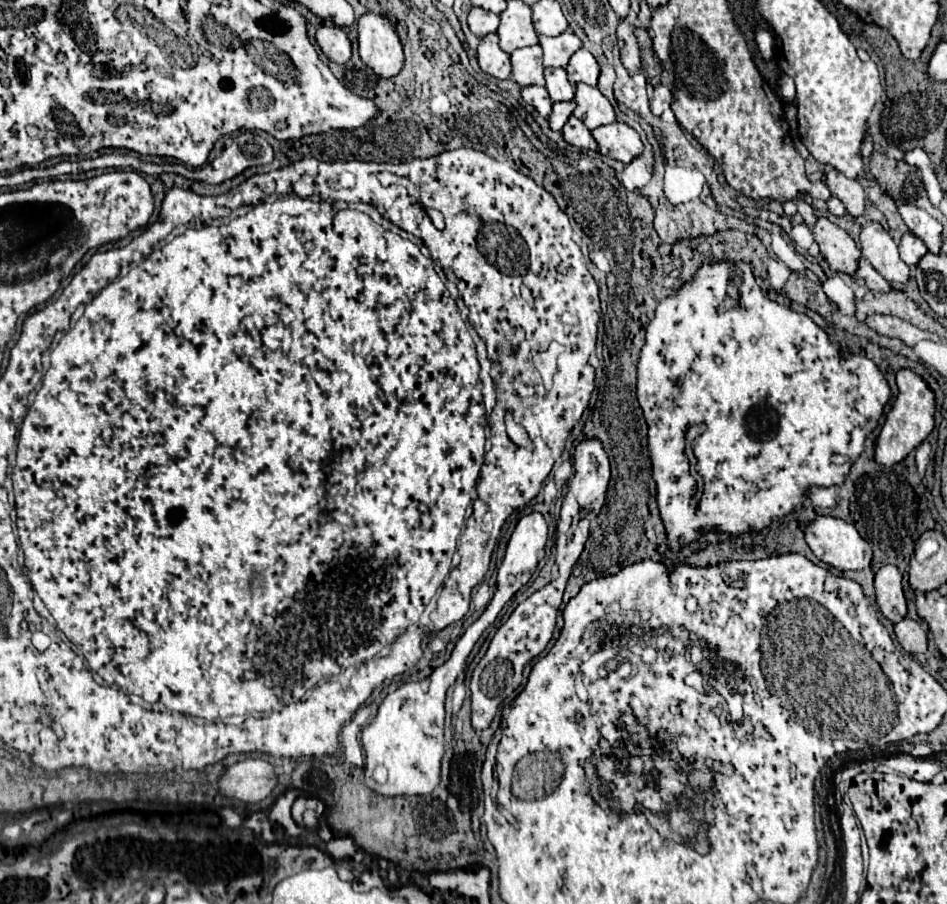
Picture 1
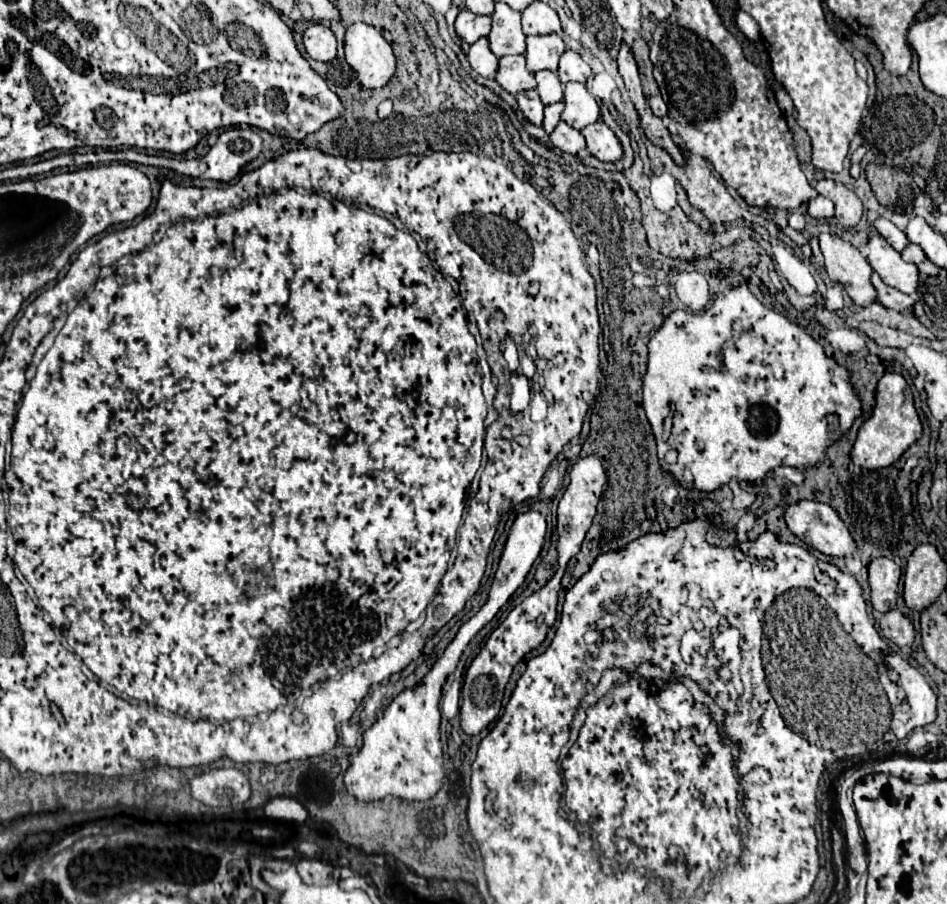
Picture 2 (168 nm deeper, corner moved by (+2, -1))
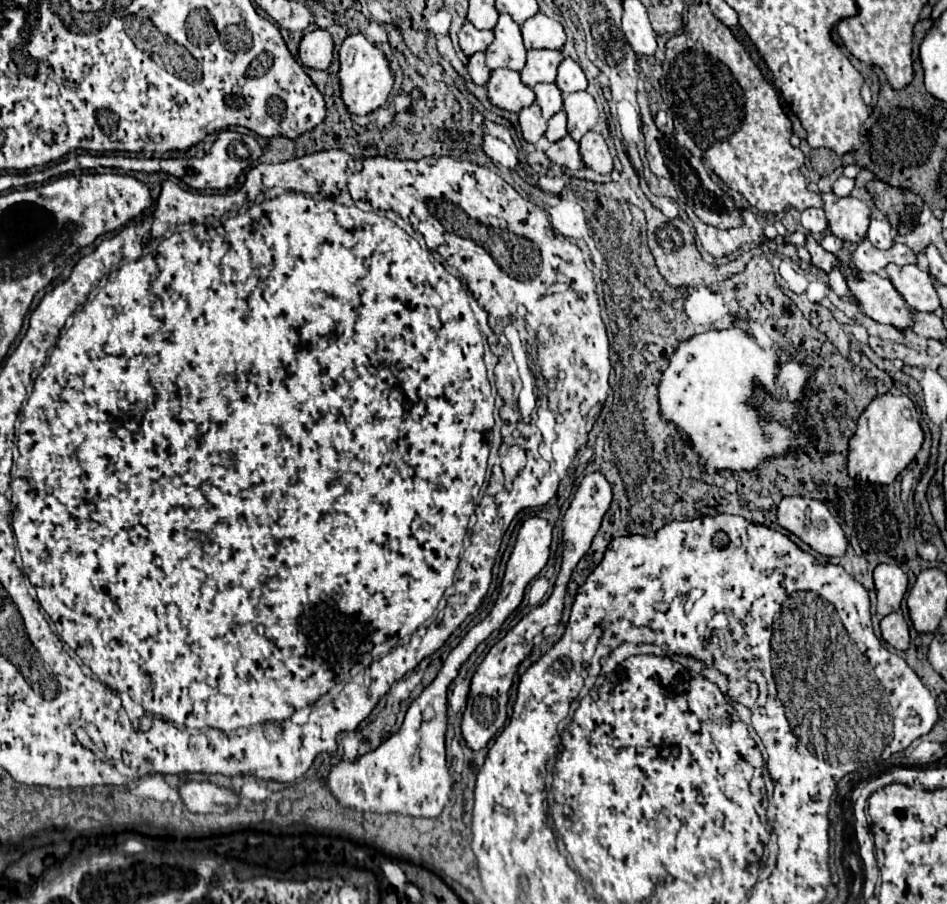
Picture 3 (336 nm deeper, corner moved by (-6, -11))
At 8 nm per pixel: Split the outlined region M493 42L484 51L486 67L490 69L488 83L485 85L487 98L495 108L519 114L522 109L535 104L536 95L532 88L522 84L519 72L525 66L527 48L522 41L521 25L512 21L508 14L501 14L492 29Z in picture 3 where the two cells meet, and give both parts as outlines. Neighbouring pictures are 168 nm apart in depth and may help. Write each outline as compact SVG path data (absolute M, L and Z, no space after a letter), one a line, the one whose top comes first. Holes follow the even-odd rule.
M501 14L492 29L493 42L484 51L486 67L490 71L504 68L522 71L527 59L527 48L522 41L521 25L508 14Z
M504 68L491 71L485 90L487 90L489 102L495 108L502 108L516 114L535 104L536 100L532 88L522 84L520 74Z

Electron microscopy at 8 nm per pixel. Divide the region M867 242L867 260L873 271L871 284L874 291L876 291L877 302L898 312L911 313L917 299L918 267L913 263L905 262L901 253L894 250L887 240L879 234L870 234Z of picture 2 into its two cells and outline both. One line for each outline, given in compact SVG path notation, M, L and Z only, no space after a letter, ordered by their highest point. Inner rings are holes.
M870 234L867 242L867 260L872 271L878 273L887 286L909 295L916 295L919 281L918 267L905 262L901 253L894 250L879 234Z
M873 272L871 275L871 284L876 291L877 302L886 306L886 308L893 308L898 312L911 313L916 302L916 295L909 295L892 286L887 286L878 276L878 273Z

